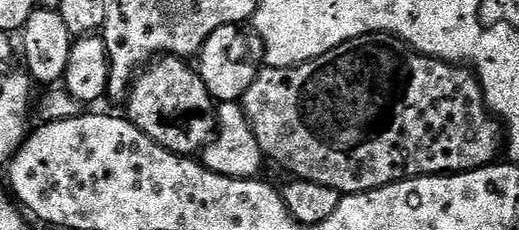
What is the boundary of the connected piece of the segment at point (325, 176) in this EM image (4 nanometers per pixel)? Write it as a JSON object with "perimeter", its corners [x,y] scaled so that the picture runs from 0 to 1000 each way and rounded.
{"perimeter":[[[699,152],[636,213],[636,230],[620,230],[620,248],[576,274],[570,291],[503,287],[489,370],[474,387],[466,461],[489,561],[489,596],[497,596],[497,630],[511,696],[524,704],[526,691],[543,739],[557,743],[557,765],[605,787],[617,804],[636,804],[636,822],[653,830],[657,852],[697,848],[753,796],[771,796],[778,778],[805,778],[813,761],[917,743],[923,726],[958,704],[961,674],[956,670],[967,657],[967,535],[961,513],[950,504],[940,452],[933,443],[933,396],[925,378],[923,343],[917,339],[915,304],[871,265],[830,257],[759,152]]]}

